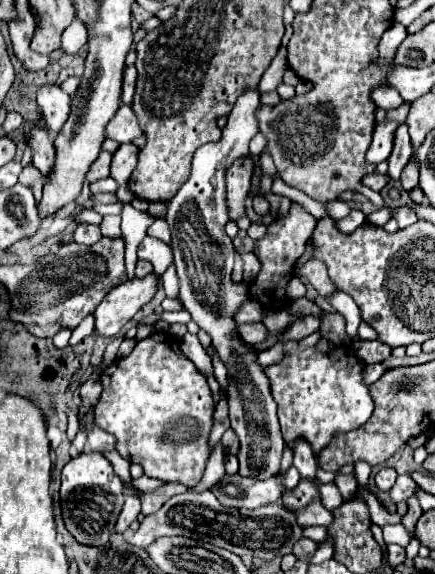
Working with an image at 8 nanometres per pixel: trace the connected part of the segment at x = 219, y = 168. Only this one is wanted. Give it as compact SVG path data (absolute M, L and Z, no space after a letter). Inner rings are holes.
M246 90L228 114L222 140L208 142L196 150L190 178L172 196L172 200L166 202L166 220L172 232L170 244L174 250L174 266L180 278L180 300L192 314L192 320L210 334L214 350L228 368L230 424L240 438L238 474L264 480L280 472L284 440L268 376L264 376L264 366L258 364L258 350L252 344L244 344L244 340L238 340L236 336L238 322L232 320L232 316L236 314L236 308L244 304L244 300L250 300L250 296L246 284L232 280L234 244L224 230L226 222L230 220L226 204L226 172L238 158L248 156L248 144L258 132L258 122L254 118L258 106L258 90Z

